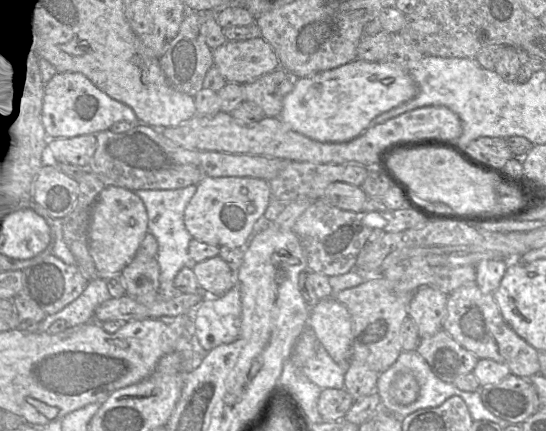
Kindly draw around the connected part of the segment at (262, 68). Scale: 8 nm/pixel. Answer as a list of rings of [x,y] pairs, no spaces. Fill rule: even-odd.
[[[261,36],[227,40],[212,50],[212,55],[213,66],[232,83],[246,84],[281,67],[276,52]]]

